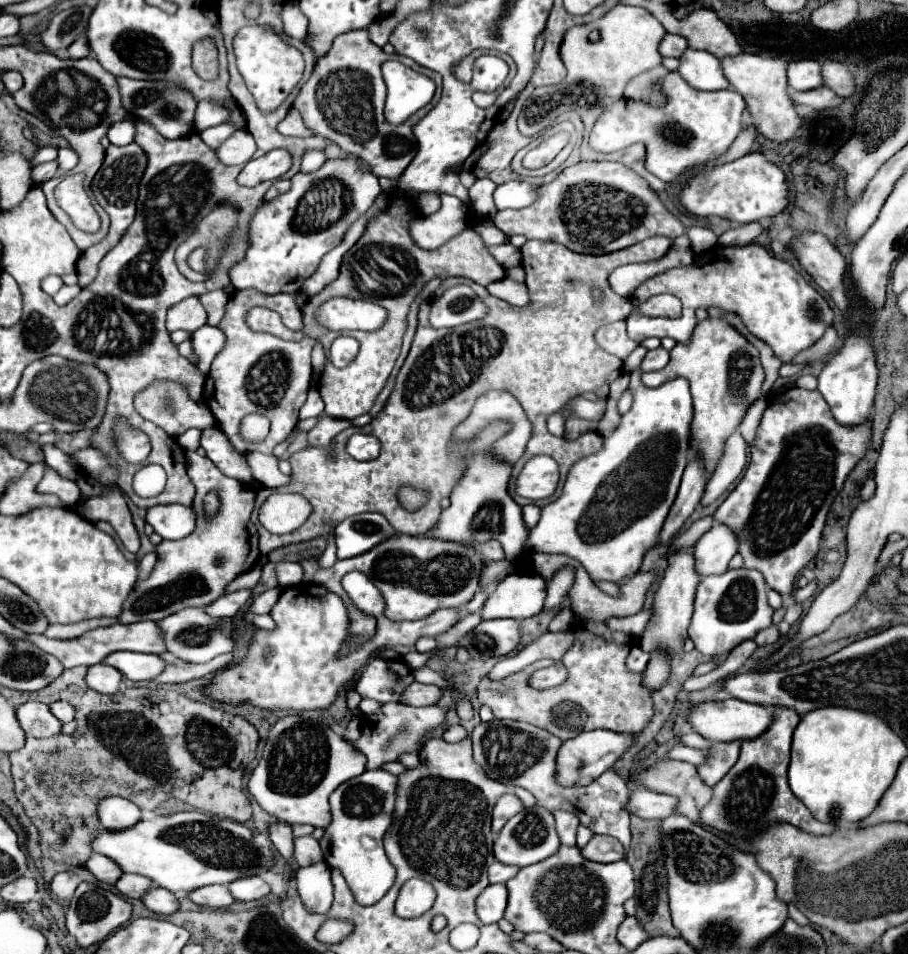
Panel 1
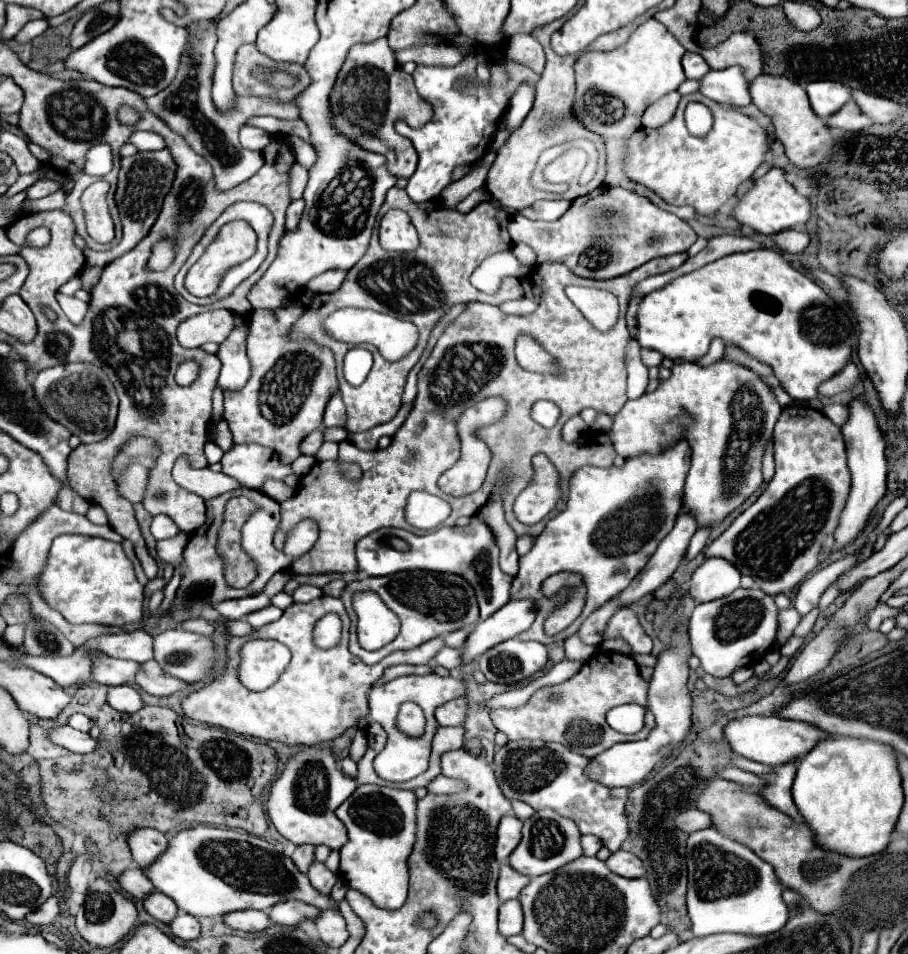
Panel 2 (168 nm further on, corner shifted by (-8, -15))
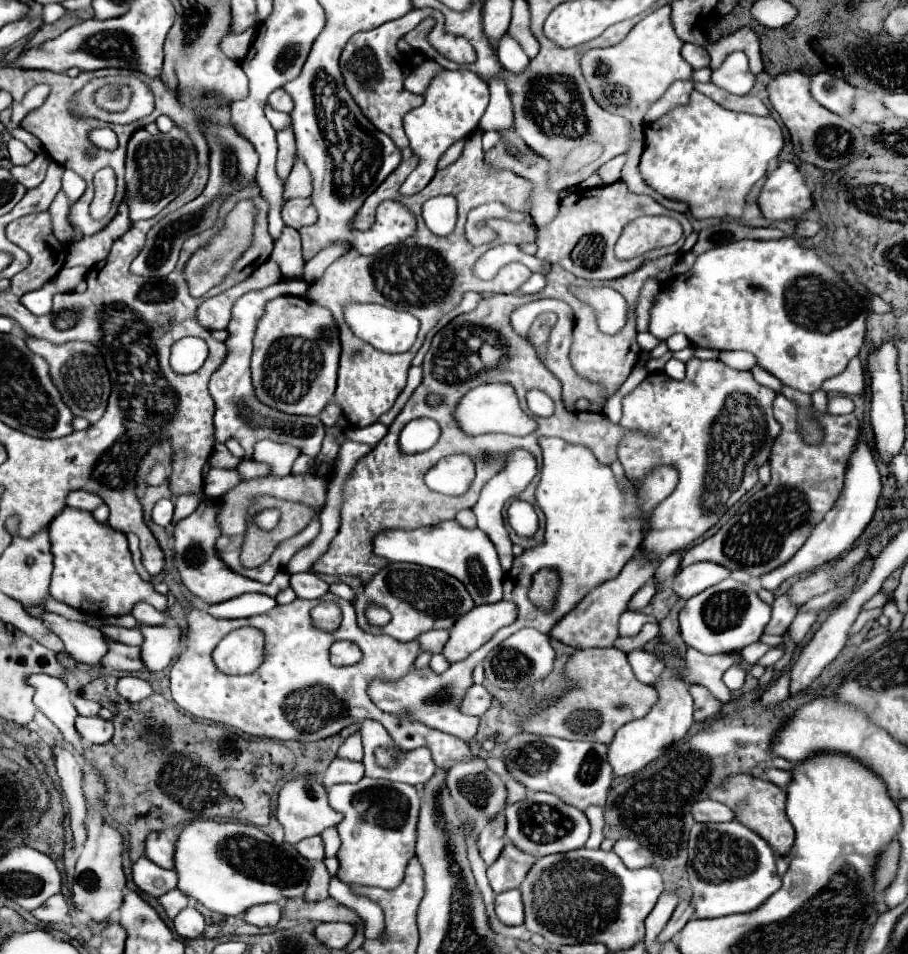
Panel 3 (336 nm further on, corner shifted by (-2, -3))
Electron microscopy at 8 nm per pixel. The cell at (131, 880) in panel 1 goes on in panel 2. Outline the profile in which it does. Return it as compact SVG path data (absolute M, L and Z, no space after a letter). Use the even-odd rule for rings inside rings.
M161 892L151 894L149 900L143 900L143 904L145 910L163 924L169 924L177 916L177 904L169 896L163 896Z

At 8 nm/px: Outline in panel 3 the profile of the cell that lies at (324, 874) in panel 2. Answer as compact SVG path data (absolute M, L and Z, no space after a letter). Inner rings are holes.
M311 862L313 866L313 872L311 872L311 878L309 878L309 888L305 892L305 900L325 900L329 894L327 894L327 888L329 888L329 872L327 872L327 866L323 862Z

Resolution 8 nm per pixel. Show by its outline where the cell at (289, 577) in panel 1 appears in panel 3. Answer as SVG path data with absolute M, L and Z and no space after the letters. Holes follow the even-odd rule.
M303 572L291 574L291 588L295 590L297 598L319 598L329 590L329 584L313 572Z

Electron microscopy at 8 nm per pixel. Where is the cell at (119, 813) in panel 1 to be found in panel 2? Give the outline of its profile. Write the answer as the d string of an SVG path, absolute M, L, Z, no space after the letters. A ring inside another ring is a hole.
M141 828L135 830L129 836L129 844L131 844L131 852L133 852L133 860L141 866L141 868L149 868L169 846L167 836L161 832L155 832L151 828Z

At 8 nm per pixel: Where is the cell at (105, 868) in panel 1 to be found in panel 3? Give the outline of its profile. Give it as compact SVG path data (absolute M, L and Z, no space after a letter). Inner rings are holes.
M141 856L133 864L131 874L133 874L133 882L137 884L137 888L149 896L161 896L177 886L175 870L165 870L153 864L151 860L147 860L145 856Z

